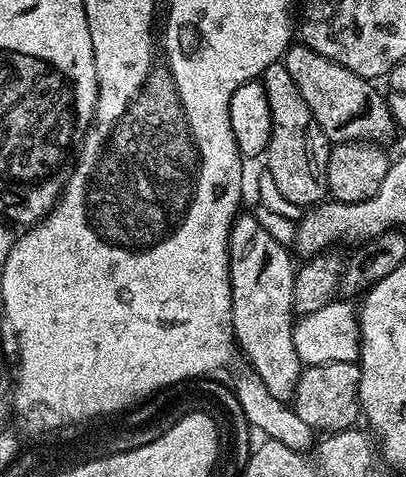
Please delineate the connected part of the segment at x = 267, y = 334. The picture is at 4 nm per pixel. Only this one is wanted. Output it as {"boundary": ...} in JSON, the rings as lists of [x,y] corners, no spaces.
{"boundary":[[[241,214],[233,221],[233,229],[229,232],[229,281],[233,295],[233,334],[238,349],[245,351],[250,360],[252,371],[267,386],[267,390],[277,400],[292,401],[297,393],[297,383],[303,371],[303,363],[296,353],[293,341],[295,313],[293,308],[293,291],[297,273],[295,263],[289,257],[290,249],[271,238],[263,230],[253,214]]]}

